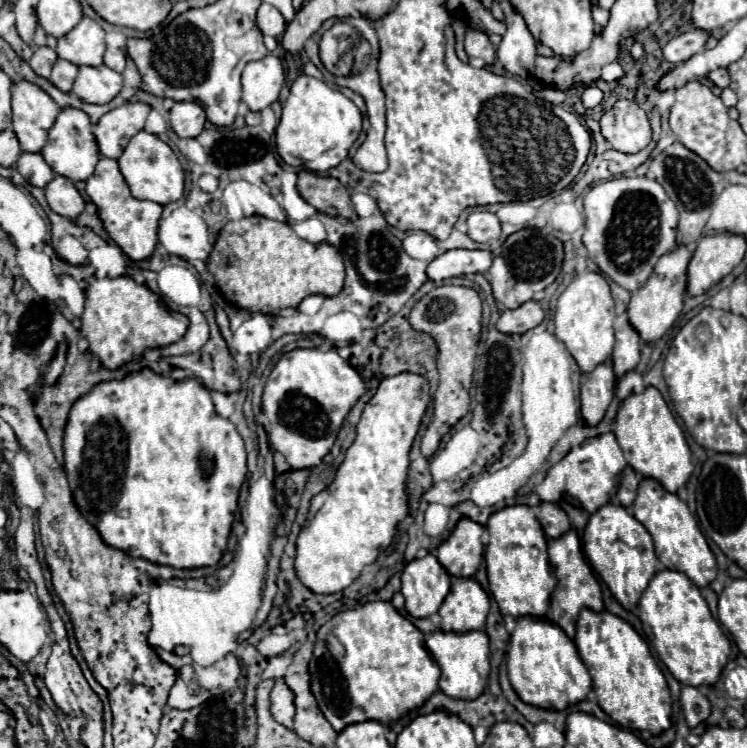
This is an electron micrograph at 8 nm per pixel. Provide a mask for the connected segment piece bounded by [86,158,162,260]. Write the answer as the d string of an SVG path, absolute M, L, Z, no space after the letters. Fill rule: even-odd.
M100 158L96 164L94 174L86 180L86 194L90 200L98 206L98 214L104 222L106 232L110 238L124 250L124 254L132 260L144 260L150 258L154 252L154 246L158 242L158 220L162 214L162 206L150 200L138 200L130 194L130 188L120 174L118 162L112 158Z

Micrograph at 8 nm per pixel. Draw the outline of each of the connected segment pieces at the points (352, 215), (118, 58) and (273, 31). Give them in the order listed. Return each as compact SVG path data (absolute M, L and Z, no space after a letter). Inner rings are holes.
M300 170L298 172L298 192L308 204L312 204L320 212L344 216L348 220L358 218L350 202L348 190L336 178L318 176L310 170Z
M108 48L104 54L104 64L116 72L124 70L126 64L126 52L124 50L116 50L116 48Z
M262 4L258 8L258 28L262 30L262 34L266 36L274 36L278 38L280 34L284 34L286 30L286 20L284 16L270 4Z

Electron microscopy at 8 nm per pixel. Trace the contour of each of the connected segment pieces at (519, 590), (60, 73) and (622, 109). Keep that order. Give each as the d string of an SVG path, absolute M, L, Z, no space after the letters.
M516 504L496 510L486 524L490 532L490 542L486 548L486 568L490 592L494 594L500 612L512 616L544 616L548 612L550 594L556 586L556 576L552 574L546 534L530 506Z
M58 60L52 68L52 76L50 76L50 82L60 88L62 92L70 92L72 86L74 86L74 78L78 74L78 68L68 62L68 60Z
M618 100L612 110L604 112L602 136L618 152L640 152L652 140L652 128L648 114L632 100Z

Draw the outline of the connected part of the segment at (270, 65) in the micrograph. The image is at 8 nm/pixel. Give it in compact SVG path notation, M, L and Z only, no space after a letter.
M272 54L262 60L248 62L242 72L242 100L254 112L270 106L278 100L284 78L284 64Z

